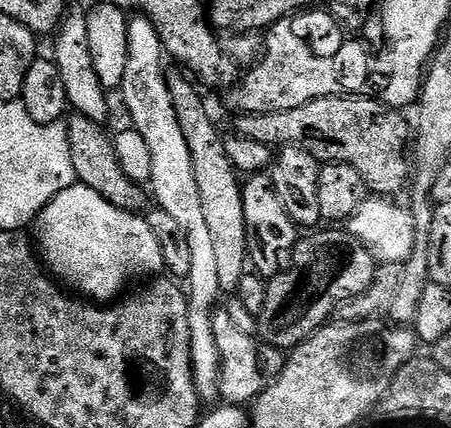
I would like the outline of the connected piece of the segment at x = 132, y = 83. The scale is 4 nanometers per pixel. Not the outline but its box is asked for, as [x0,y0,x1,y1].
[121,16,221,403]

